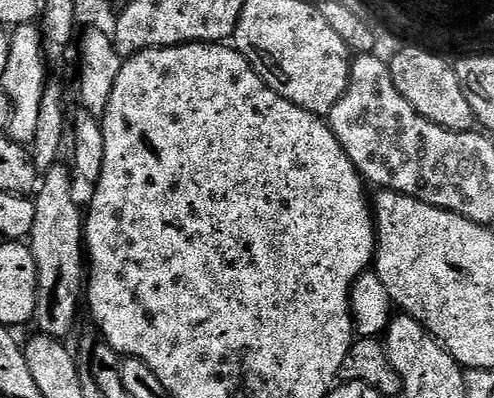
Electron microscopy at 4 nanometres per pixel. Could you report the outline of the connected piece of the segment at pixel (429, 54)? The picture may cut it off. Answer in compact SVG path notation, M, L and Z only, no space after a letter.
M423 46L404 48L396 52L388 60L388 69L394 78L394 86L398 86L398 94L414 106L422 118L442 126L448 132L470 132L477 127L476 115L462 86L458 83L458 74L451 63L443 60L441 53Z

